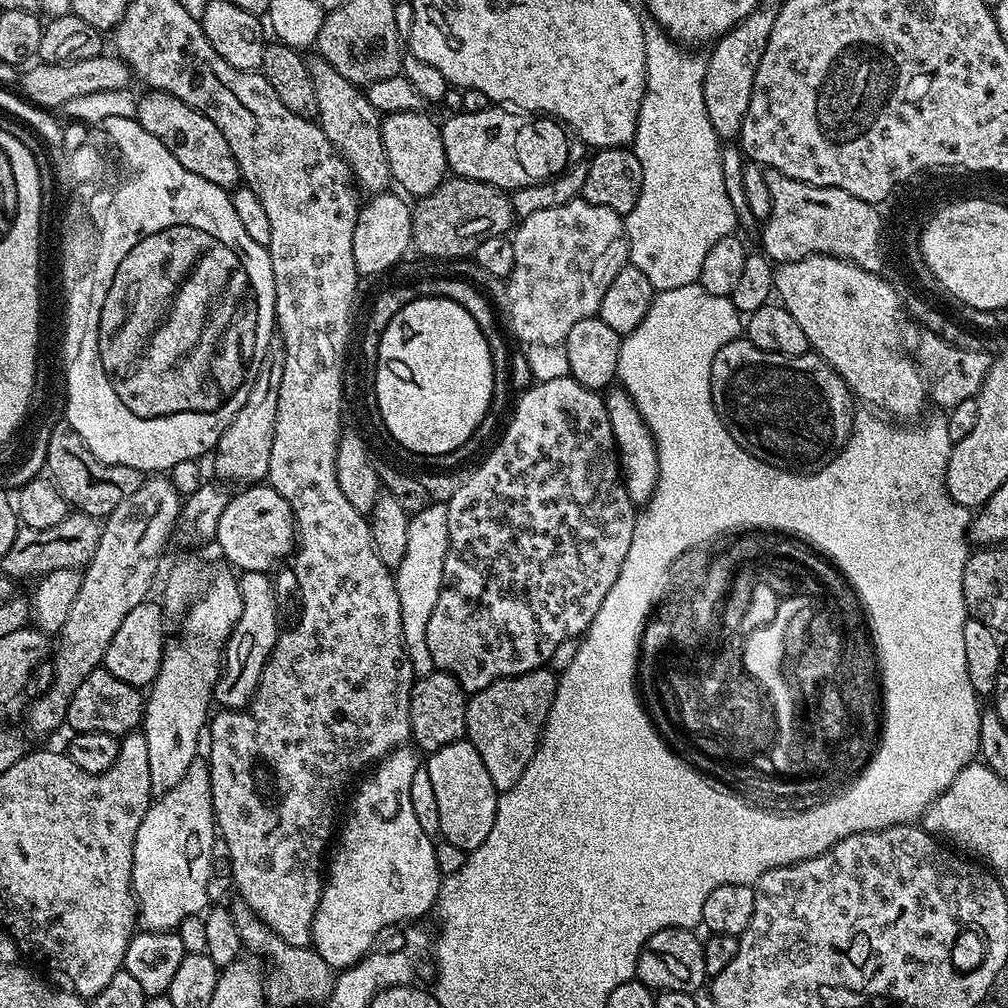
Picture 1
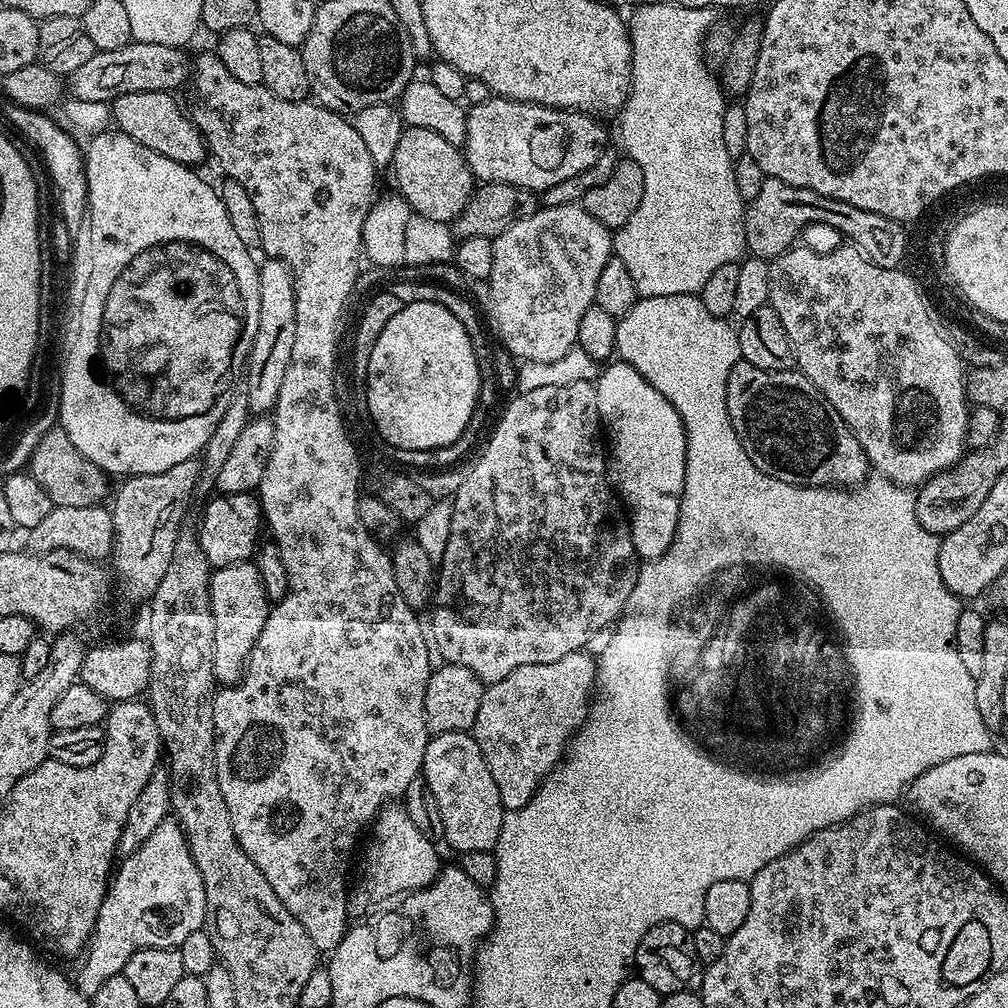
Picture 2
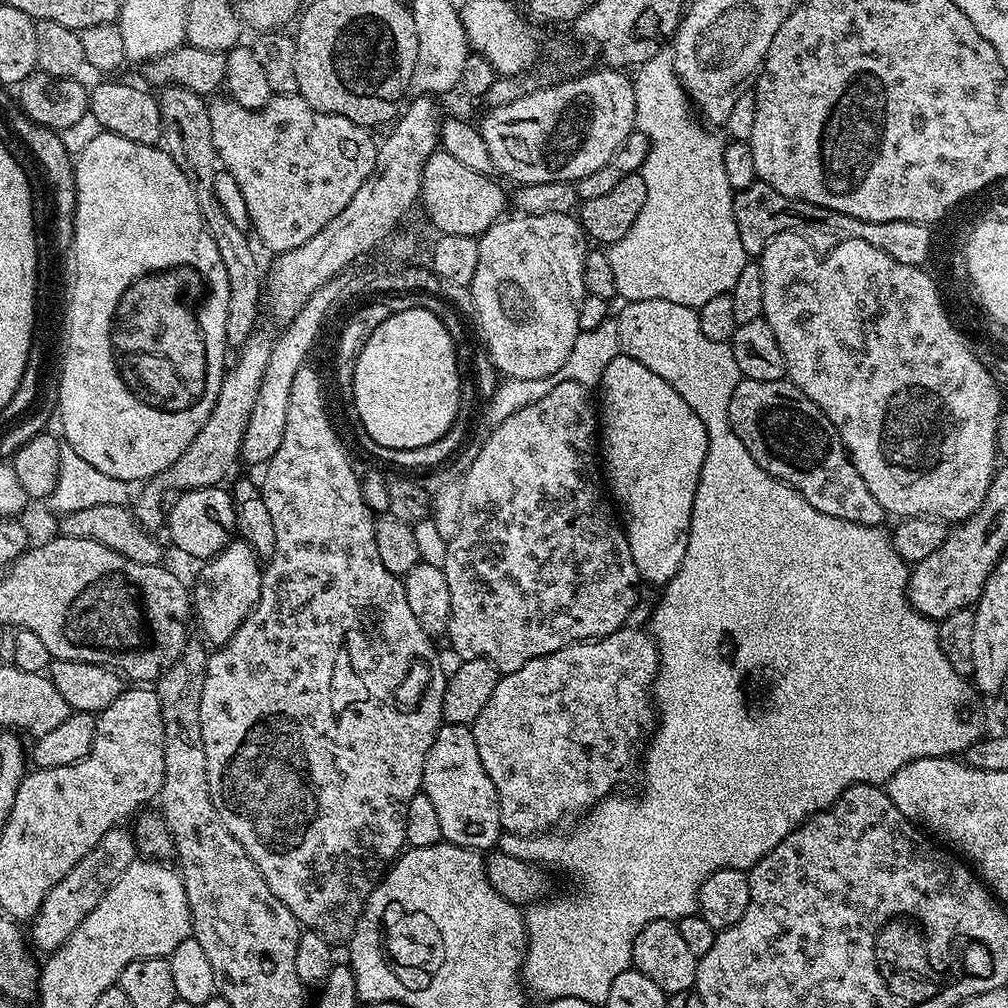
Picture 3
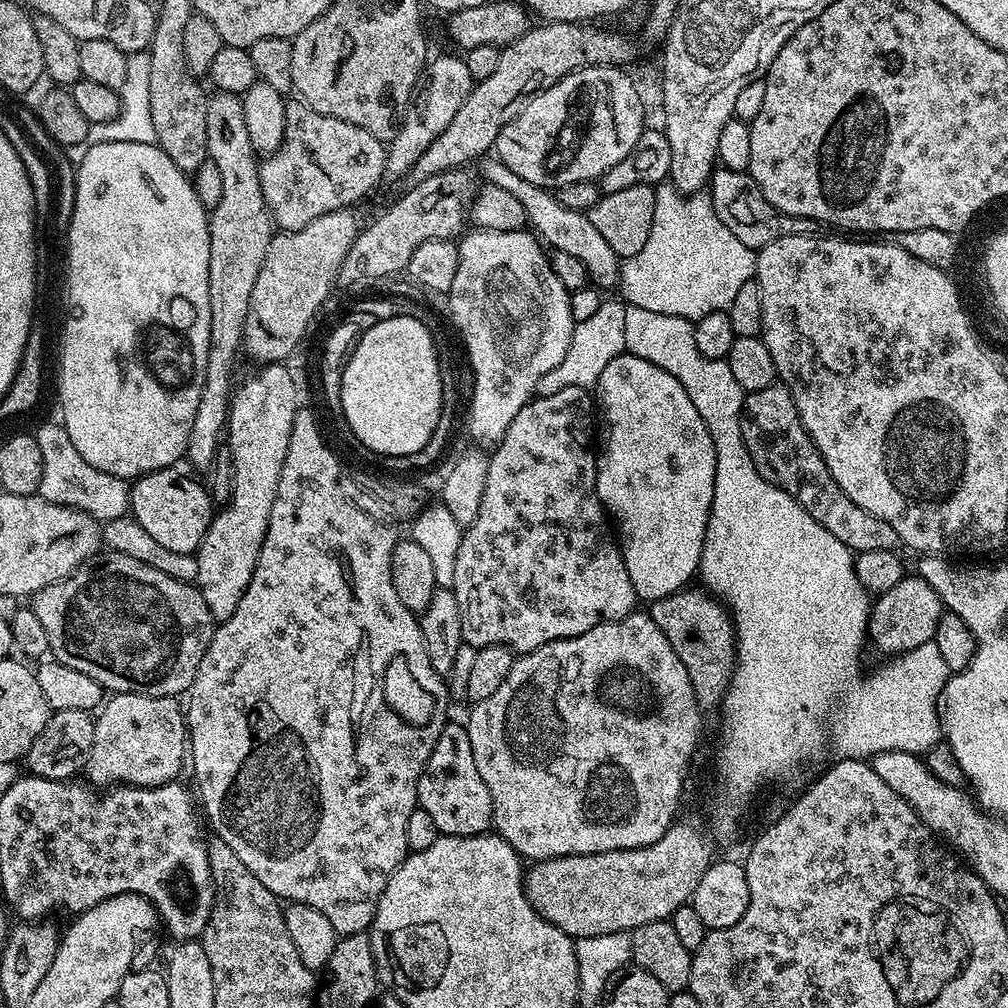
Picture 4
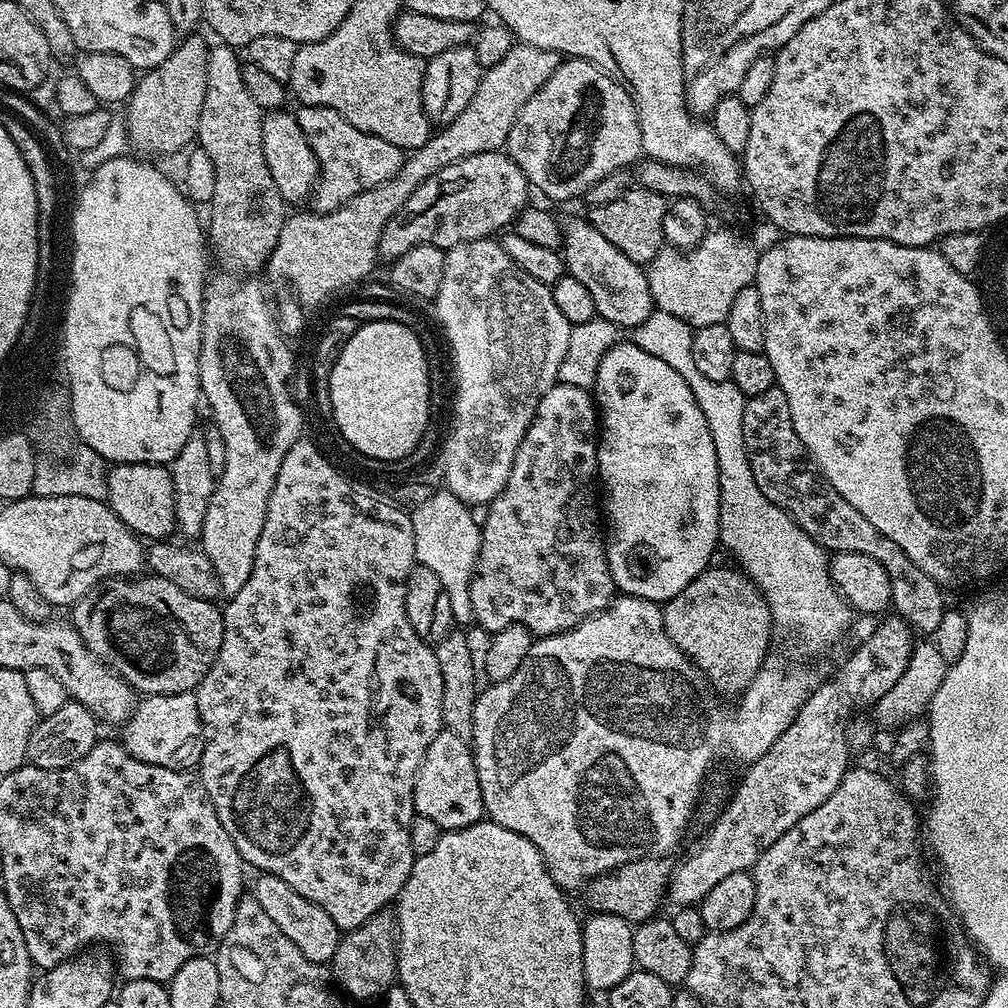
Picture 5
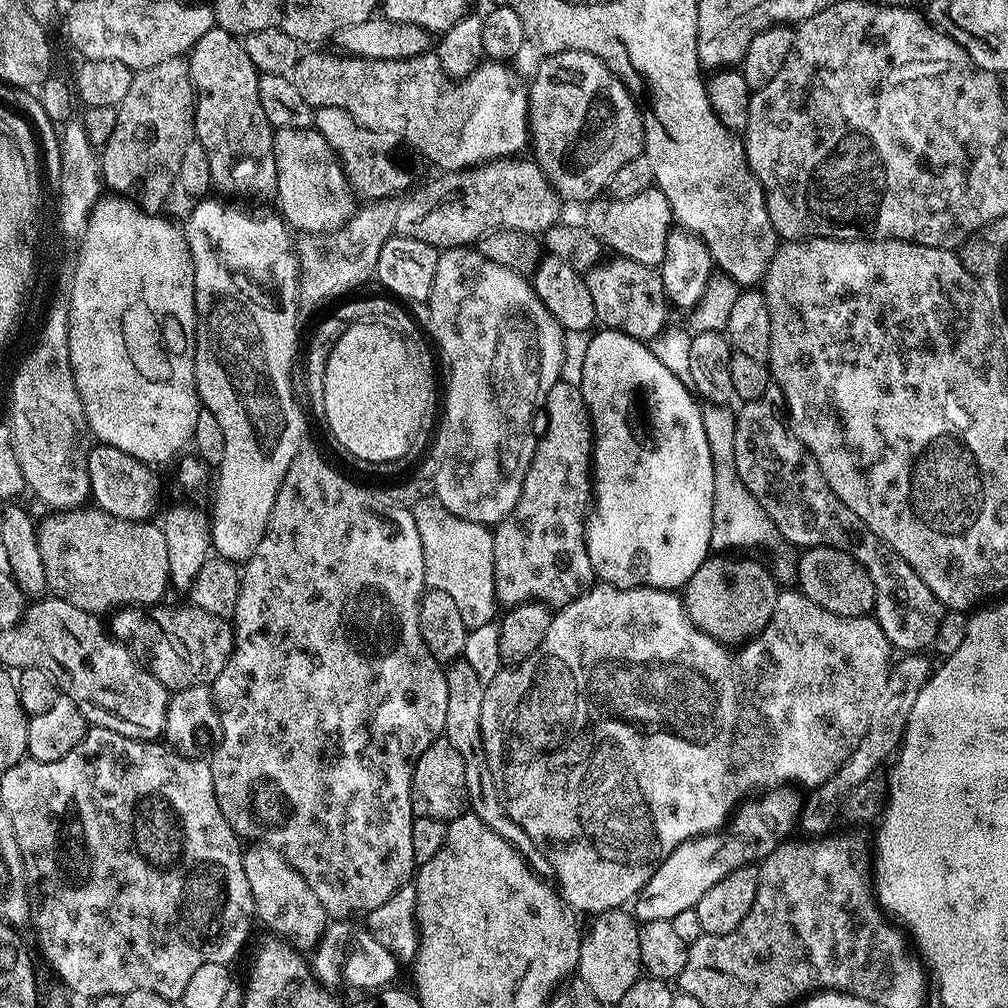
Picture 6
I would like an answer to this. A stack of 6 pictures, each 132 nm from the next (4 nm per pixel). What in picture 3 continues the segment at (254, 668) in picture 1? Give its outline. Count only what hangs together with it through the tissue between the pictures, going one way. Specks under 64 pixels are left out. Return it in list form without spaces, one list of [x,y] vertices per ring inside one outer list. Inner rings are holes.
[[[236,538],[225,544],[222,551],[216,553],[201,568],[204,569],[196,576],[196,588],[194,584],[191,589],[194,620],[197,625],[200,623],[205,638],[212,643],[212,646],[219,646],[230,642],[230,638],[234,638],[238,626],[242,626],[242,622],[246,622],[248,615],[256,609],[262,586],[262,561],[243,538]]]

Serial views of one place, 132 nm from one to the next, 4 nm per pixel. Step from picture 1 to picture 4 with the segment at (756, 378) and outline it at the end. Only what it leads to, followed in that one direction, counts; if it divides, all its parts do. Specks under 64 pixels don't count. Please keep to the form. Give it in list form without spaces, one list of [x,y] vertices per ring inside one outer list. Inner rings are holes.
[[[777,382],[766,390],[747,393],[740,411],[740,425],[746,450],[750,450],[757,474],[793,496],[808,511],[810,518],[826,526],[826,530],[830,530],[838,542],[856,554],[895,549],[900,544],[898,534],[894,534],[894,526],[859,508],[842,490],[842,486],[834,482],[822,454],[802,426],[792,396],[783,384]]]

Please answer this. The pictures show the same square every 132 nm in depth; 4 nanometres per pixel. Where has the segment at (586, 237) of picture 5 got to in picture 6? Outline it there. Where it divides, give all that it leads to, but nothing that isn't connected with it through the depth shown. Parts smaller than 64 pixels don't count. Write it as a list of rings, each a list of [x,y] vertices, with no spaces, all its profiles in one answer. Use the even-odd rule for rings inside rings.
[[[610,259],[612,260],[601,262],[586,272],[597,321],[605,329],[624,332],[635,340],[651,342],[669,323],[670,304],[664,295],[664,283],[660,273],[655,268],[642,266],[633,260]]]

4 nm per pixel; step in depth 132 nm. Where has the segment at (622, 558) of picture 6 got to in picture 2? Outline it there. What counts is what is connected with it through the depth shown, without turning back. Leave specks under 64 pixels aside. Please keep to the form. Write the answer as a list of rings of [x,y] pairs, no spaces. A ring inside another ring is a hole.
[[[608,362],[594,381],[598,414],[606,433],[608,482],[622,501],[641,561],[657,560],[674,542],[680,517],[680,495],[686,482],[686,430],[678,410],[623,362]]]

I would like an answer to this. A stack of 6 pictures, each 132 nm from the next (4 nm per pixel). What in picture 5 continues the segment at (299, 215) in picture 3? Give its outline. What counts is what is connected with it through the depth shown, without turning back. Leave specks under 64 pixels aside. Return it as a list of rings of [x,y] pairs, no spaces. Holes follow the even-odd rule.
[[[305,104],[297,109],[294,115],[298,126],[302,126],[302,134],[306,134],[320,163],[320,175],[310,197],[311,211],[317,214],[332,212],[358,194],[374,186],[382,186],[382,182],[394,178],[404,165],[405,153],[401,148],[374,134],[358,130],[358,126],[350,126],[342,114],[313,104]]]

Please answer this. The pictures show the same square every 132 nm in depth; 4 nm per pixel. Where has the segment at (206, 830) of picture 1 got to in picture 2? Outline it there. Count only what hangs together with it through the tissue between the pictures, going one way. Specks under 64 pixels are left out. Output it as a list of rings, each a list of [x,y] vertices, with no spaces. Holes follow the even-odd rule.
[[[175,819],[164,820],[134,854],[123,857],[115,869],[108,886],[108,893],[104,895],[102,906],[98,910],[96,925],[88,946],[79,961],[80,969],[74,975],[74,983],[84,997],[92,997],[106,978],[114,978],[123,973],[130,954],[143,948],[179,948],[190,934],[201,931],[206,924],[206,894],[202,886],[202,874],[198,866],[194,866],[194,858],[190,854],[188,839],[184,837],[179,823]]]

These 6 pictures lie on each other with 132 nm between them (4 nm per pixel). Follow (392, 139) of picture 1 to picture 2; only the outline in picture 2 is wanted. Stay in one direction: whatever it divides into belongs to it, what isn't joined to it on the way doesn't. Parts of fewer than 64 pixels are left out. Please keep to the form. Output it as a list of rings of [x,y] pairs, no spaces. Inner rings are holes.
[[[405,127],[394,151],[390,172],[396,175],[399,195],[403,196],[411,211],[442,224],[448,224],[462,214],[474,191],[474,177],[463,151],[446,142],[446,138],[434,130]]]

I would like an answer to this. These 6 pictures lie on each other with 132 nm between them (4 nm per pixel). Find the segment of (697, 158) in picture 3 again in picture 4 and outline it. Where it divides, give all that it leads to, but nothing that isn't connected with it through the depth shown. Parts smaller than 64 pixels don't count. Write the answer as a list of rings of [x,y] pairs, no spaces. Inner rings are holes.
[[[664,182],[656,188],[654,223],[650,225],[650,238],[638,254],[627,257],[620,265],[619,295],[625,304],[654,310],[654,314],[674,314],[693,322],[701,320],[711,312],[723,312],[734,302],[738,289],[754,279],[756,274],[756,252],[742,246],[730,230],[718,218],[708,194],[685,194],[671,183]]]

